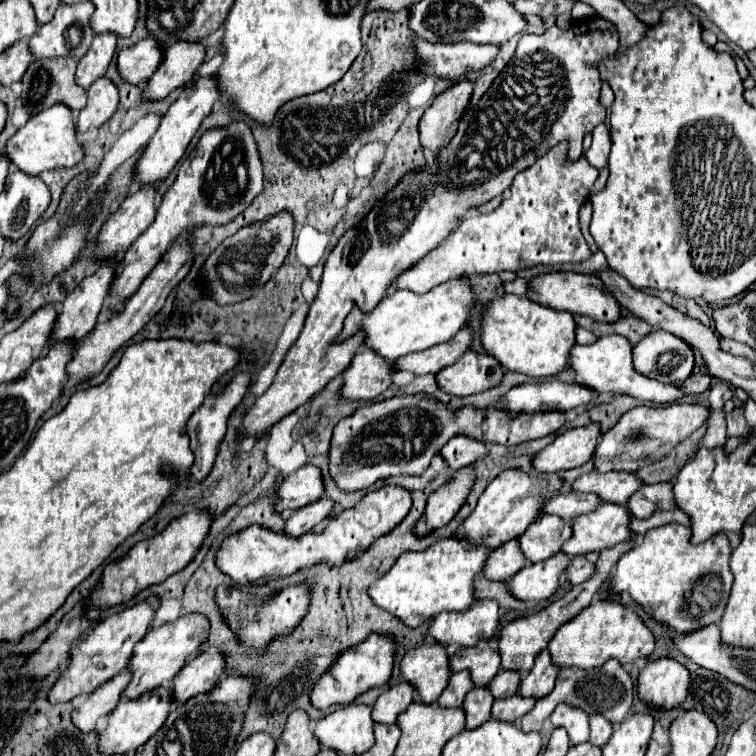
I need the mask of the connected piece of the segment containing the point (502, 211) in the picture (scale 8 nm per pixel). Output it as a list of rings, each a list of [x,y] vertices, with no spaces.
[[[557,148],[541,156],[533,166],[519,172],[511,184],[511,196],[491,214],[465,218],[445,244],[431,250],[413,268],[407,268],[393,282],[397,290],[425,294],[431,288],[461,276],[491,274],[501,270],[525,270],[539,264],[581,262],[591,256],[579,230],[579,208],[587,202],[599,170],[585,158],[567,162]]]

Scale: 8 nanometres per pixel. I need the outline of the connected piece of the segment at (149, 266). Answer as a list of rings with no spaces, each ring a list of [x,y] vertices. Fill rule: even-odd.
[[[239,120],[225,130],[207,130],[191,156],[181,164],[175,184],[163,196],[151,226],[131,244],[115,268],[115,278],[109,288],[109,308],[121,310],[125,302],[139,290],[141,282],[155,268],[159,258],[179,234],[189,226],[227,224],[239,216],[253,198],[263,190],[263,166],[249,126]]]

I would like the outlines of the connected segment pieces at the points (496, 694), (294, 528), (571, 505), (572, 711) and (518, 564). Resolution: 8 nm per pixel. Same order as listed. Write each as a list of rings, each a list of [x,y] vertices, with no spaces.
[[[501,670],[491,684],[487,686],[493,694],[493,698],[503,698],[503,696],[515,696],[515,692],[519,690],[519,682],[521,676],[519,672],[509,672],[509,670]]]
[[[317,500],[315,504],[307,504],[287,518],[283,532],[287,536],[299,538],[311,530],[317,530],[321,528],[323,522],[329,522],[331,508],[333,508],[333,500]]]
[[[581,492],[557,494],[557,496],[551,496],[547,504],[543,504],[541,514],[555,514],[563,520],[571,520],[575,516],[595,510],[597,504],[599,504],[599,498],[593,494],[581,494]]]
[[[559,704],[551,714],[551,722],[555,728],[565,728],[571,740],[571,746],[589,740],[589,714],[579,708],[571,708]]]
[[[509,540],[507,544],[503,544],[503,546],[489,552],[487,564],[483,566],[481,574],[487,580],[505,582],[511,576],[515,576],[515,572],[519,572],[525,564],[527,564],[527,560],[523,558],[523,552],[519,550],[519,542]]]

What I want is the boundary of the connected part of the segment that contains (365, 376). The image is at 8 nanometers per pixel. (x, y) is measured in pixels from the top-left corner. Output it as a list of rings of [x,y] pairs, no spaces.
[[[359,350],[343,372],[341,398],[347,402],[367,402],[391,386],[395,370],[375,352]]]

